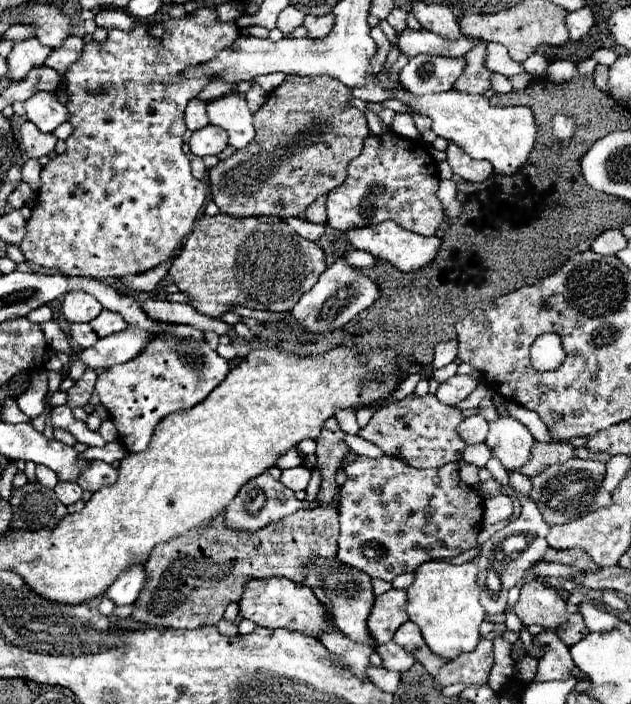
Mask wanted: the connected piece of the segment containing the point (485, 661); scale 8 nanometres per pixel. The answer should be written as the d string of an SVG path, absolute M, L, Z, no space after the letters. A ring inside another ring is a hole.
M481 638L481 642L477 644L477 648L473 652L461 654L457 660L447 662L435 676L435 682L441 686L451 686L451 684L485 686L491 664L493 664L491 640Z

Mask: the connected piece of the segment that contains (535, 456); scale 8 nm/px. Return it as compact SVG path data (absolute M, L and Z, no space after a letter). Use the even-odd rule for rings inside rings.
M567 440L559 442L535 442L531 448L531 460L527 466L523 466L519 472L531 476L539 474L539 470L545 470L551 464L561 464L575 458L575 446Z

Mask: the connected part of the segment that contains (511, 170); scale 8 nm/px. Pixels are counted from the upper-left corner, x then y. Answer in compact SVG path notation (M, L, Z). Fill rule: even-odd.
M387 64L381 66L377 80L381 88L393 100L401 100L405 106L411 108L411 114L423 114L431 118L431 130L455 144L459 144L471 158L489 160L497 174L515 174L527 160L533 144L535 144L535 122L531 108L513 106L513 108L499 108L491 106L489 98L483 94L463 94L461 90L447 90L439 94L425 94L413 96L401 84L399 88L391 86L391 70Z

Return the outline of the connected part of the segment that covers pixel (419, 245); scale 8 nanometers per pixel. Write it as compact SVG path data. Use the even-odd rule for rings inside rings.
M383 222L383 224L375 224L375 226L365 226L365 228L355 228L355 230L347 230L345 234L347 242L351 242L357 250L365 250L371 252L377 258L383 258L391 264L395 264L399 270L409 272L409 270L417 270L423 268L427 264L431 264L431 260L435 258L437 250L439 250L439 238L437 236L419 236L419 234L411 234L409 230L401 230L401 226L395 226L395 222Z

